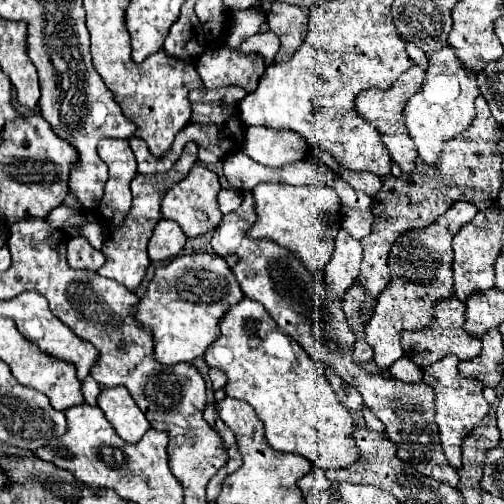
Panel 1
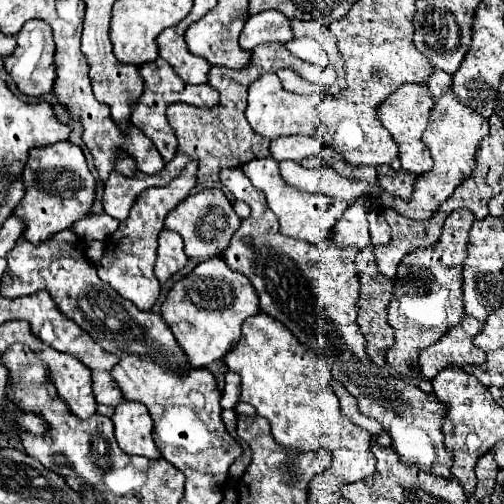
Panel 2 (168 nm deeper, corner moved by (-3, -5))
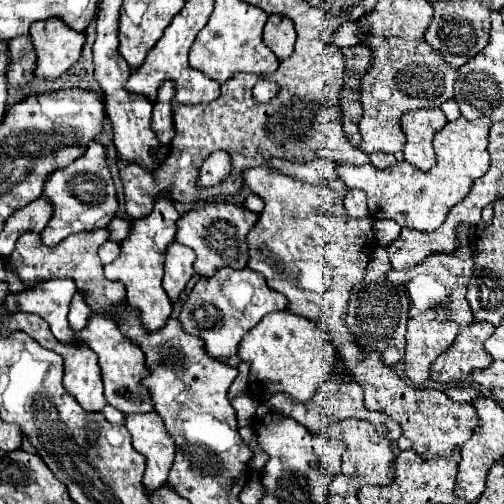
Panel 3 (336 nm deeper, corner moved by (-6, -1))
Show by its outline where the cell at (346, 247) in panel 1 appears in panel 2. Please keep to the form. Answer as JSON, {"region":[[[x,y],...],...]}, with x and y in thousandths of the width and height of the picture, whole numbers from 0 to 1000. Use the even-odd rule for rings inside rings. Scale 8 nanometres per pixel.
{"region":[[[708,403],[688,411],[688,419],[677,427],[669,446],[661,450],[661,462],[665,462],[661,478],[669,490],[677,490],[677,494],[708,490],[712,498],[720,498],[724,490],[736,486],[724,423],[728,423],[724,411],[708,407]]]}

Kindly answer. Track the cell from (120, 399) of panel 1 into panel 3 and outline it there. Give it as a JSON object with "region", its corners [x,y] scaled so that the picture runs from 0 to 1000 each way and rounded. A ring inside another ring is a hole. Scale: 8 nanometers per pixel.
{"region":[[[310,815],[250,823],[246,843],[262,863],[266,891],[290,907],[290,938],[282,958],[286,974],[302,982],[329,958],[345,915],[345,875],[325,851],[325,835]]]}

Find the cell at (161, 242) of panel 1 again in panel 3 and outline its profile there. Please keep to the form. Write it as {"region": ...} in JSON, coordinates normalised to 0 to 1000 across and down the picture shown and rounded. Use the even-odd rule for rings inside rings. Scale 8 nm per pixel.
{"region":[[[341,482],[333,490],[321,569],[341,601],[349,601],[357,593],[357,581],[369,573],[369,565],[385,542],[385,534],[381,534],[385,518],[389,518],[389,506],[369,486]]]}

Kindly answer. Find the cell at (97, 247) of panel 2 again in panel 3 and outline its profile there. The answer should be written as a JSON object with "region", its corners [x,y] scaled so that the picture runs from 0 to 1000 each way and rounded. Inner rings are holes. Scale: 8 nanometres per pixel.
{"region":[[[212,478],[194,496],[194,506],[206,526],[226,518],[238,504],[238,486],[222,478]]]}

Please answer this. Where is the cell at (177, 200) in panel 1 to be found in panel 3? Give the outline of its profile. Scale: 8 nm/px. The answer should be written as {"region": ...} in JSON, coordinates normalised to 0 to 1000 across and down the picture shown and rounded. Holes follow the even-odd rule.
{"region":[[[456,399],[429,407],[389,407],[381,419],[365,423],[353,435],[353,470],[349,478],[377,490],[389,502],[385,538],[397,550],[421,550],[437,530],[484,534],[492,530],[492,482],[488,466],[508,446],[512,423],[484,415],[480,407],[464,407]]]}

